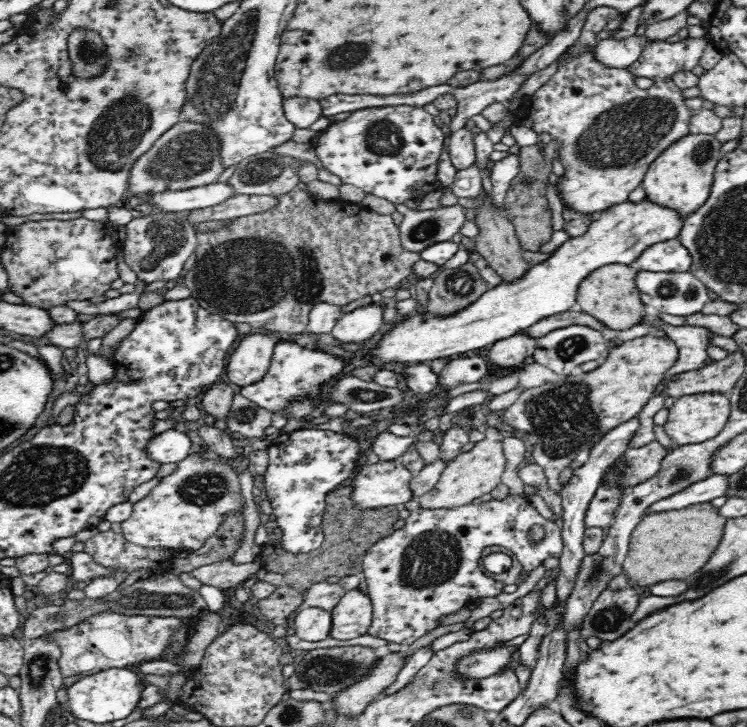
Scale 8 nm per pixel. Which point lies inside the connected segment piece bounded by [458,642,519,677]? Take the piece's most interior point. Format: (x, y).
(480, 664)

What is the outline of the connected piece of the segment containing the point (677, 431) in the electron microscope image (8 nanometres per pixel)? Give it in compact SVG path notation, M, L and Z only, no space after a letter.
M699 392L680 396L669 408L669 417L664 425L665 432L675 445L700 444L718 436L726 426L730 414L729 393Z

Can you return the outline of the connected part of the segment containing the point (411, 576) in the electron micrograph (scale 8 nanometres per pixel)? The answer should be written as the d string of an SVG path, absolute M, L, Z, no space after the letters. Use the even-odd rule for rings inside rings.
M509 494L501 501L491 499L480 504L466 504L448 510L419 508L410 512L402 528L372 543L363 556L362 578L368 585L368 596L374 613L368 634L390 642L398 642L403 647L409 646L417 638L435 628L438 617L460 610L465 603L476 602L479 596L500 594L504 584L484 576L478 569L482 561L480 552L493 544L508 548L514 554L514 558L522 564L523 570L528 573L541 566L542 560L559 559L564 552L560 525L542 517L540 512L530 505L526 495L518 497ZM534 525L544 527L544 540L540 540L540 544L532 544L527 538L528 529Z

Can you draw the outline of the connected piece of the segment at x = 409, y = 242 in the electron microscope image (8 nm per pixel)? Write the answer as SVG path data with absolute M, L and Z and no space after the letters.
M397 203L394 209L404 214L404 219L398 227L404 252L419 253L431 244L450 241L466 221L465 209L458 204L418 212L407 208L403 203Z

